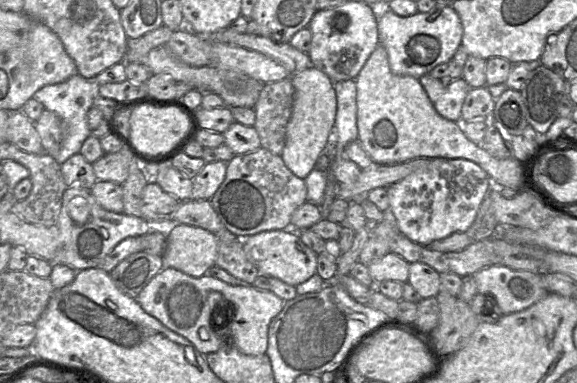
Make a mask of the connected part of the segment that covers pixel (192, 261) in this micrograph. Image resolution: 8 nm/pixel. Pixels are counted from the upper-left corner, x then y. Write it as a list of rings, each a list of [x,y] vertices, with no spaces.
[[[172,224],[167,229],[164,265],[194,278],[207,275],[215,266],[218,241],[215,234],[199,227]]]

